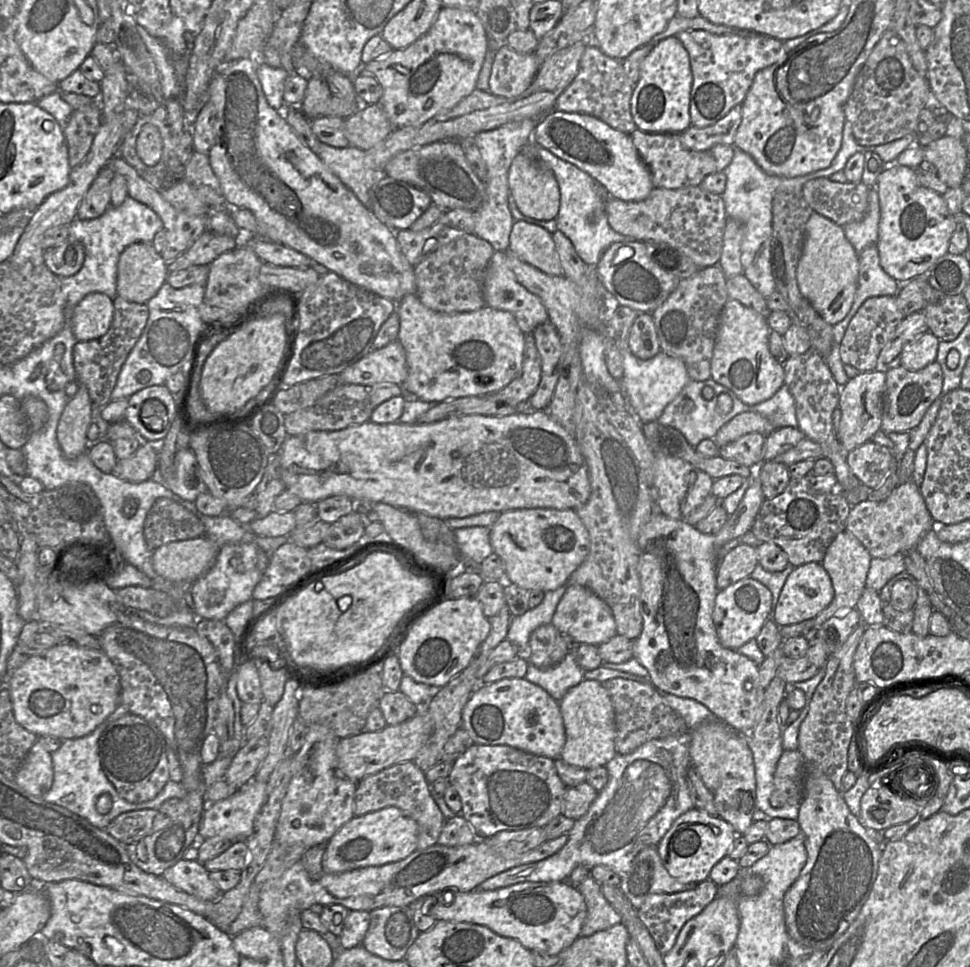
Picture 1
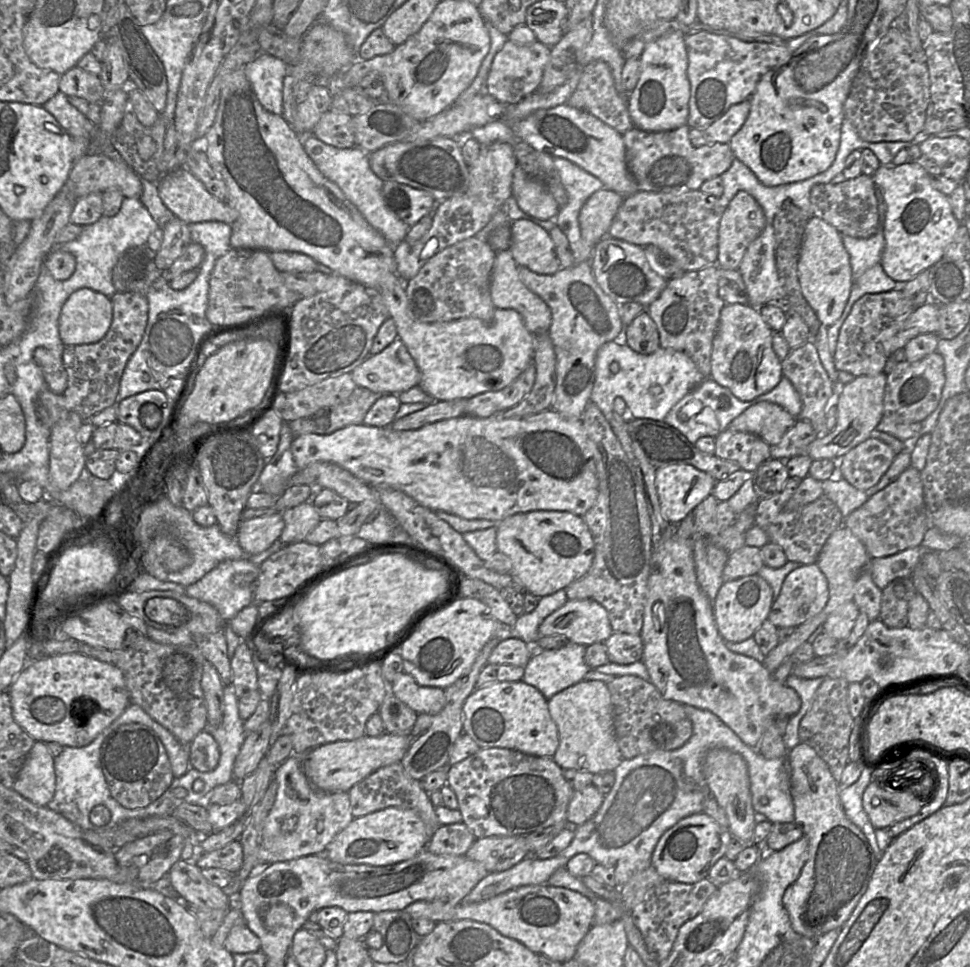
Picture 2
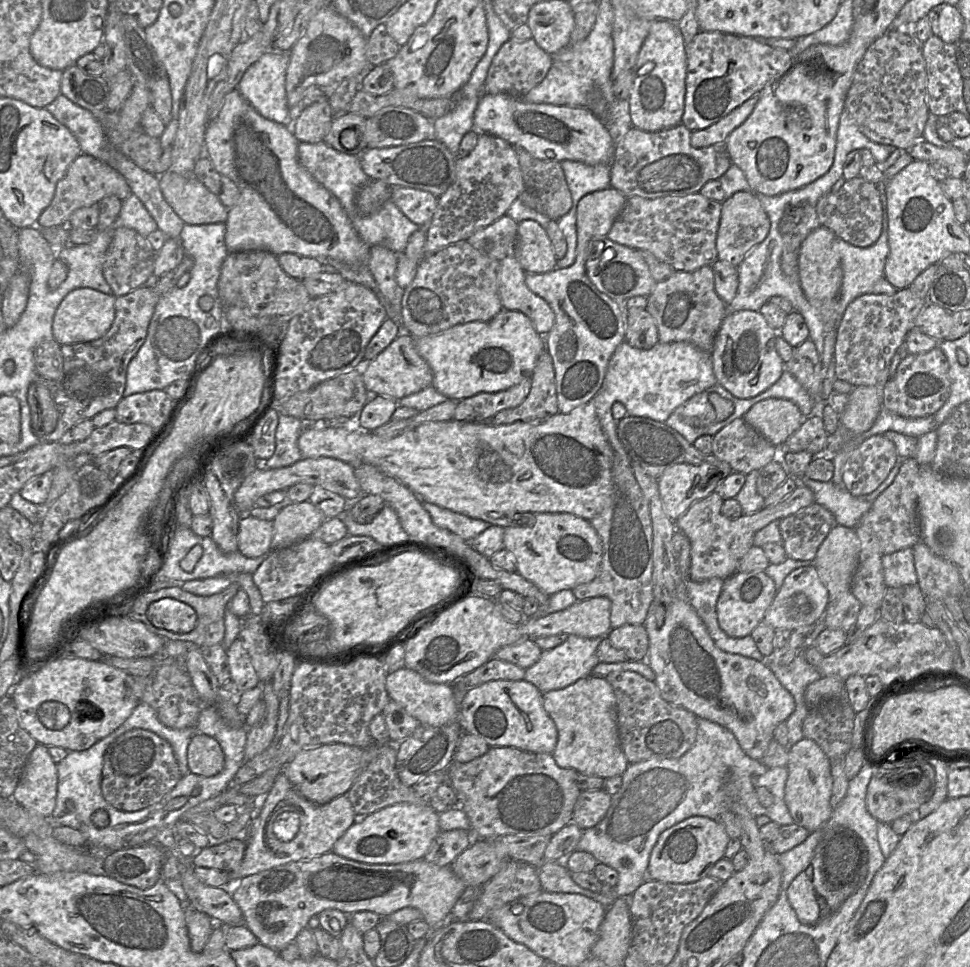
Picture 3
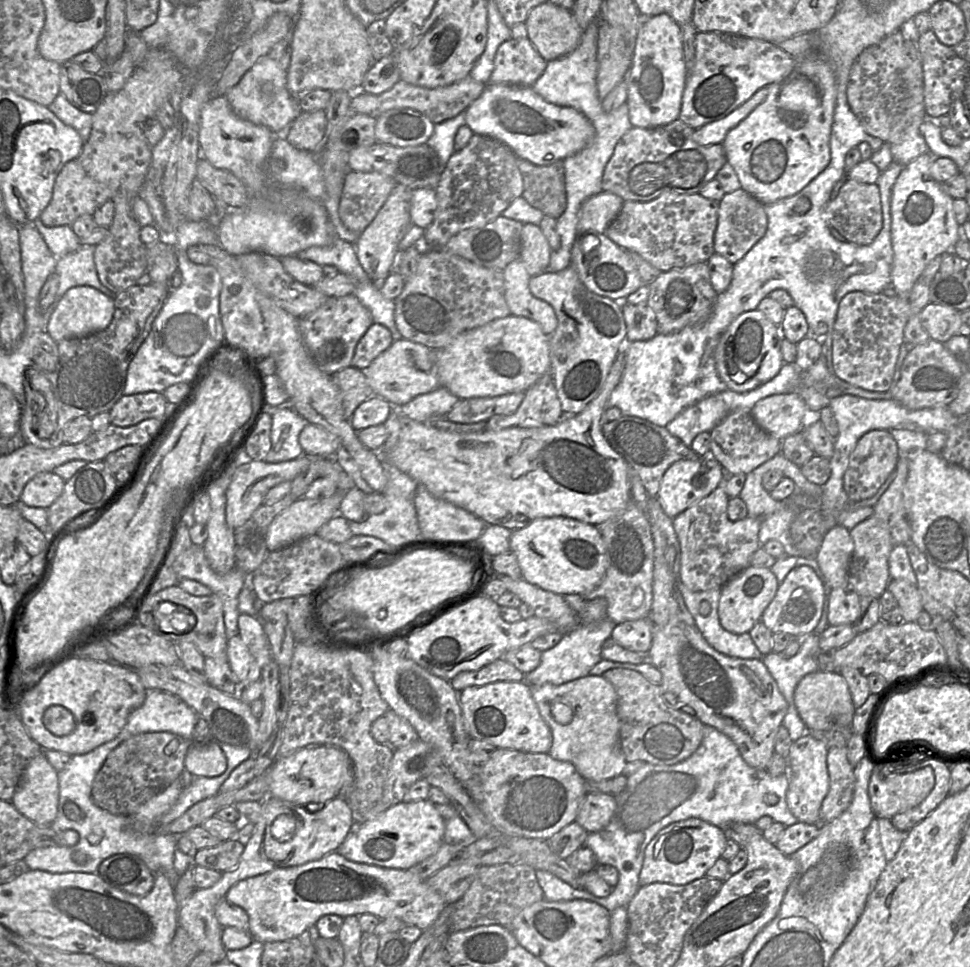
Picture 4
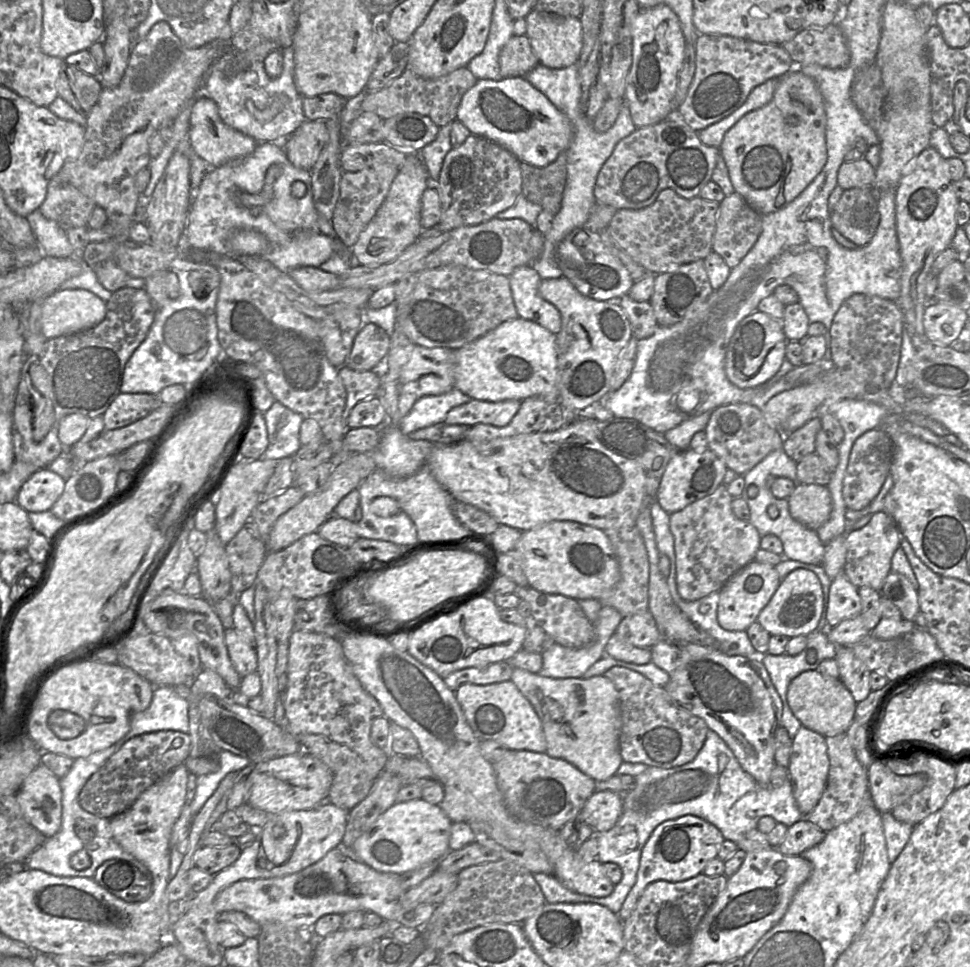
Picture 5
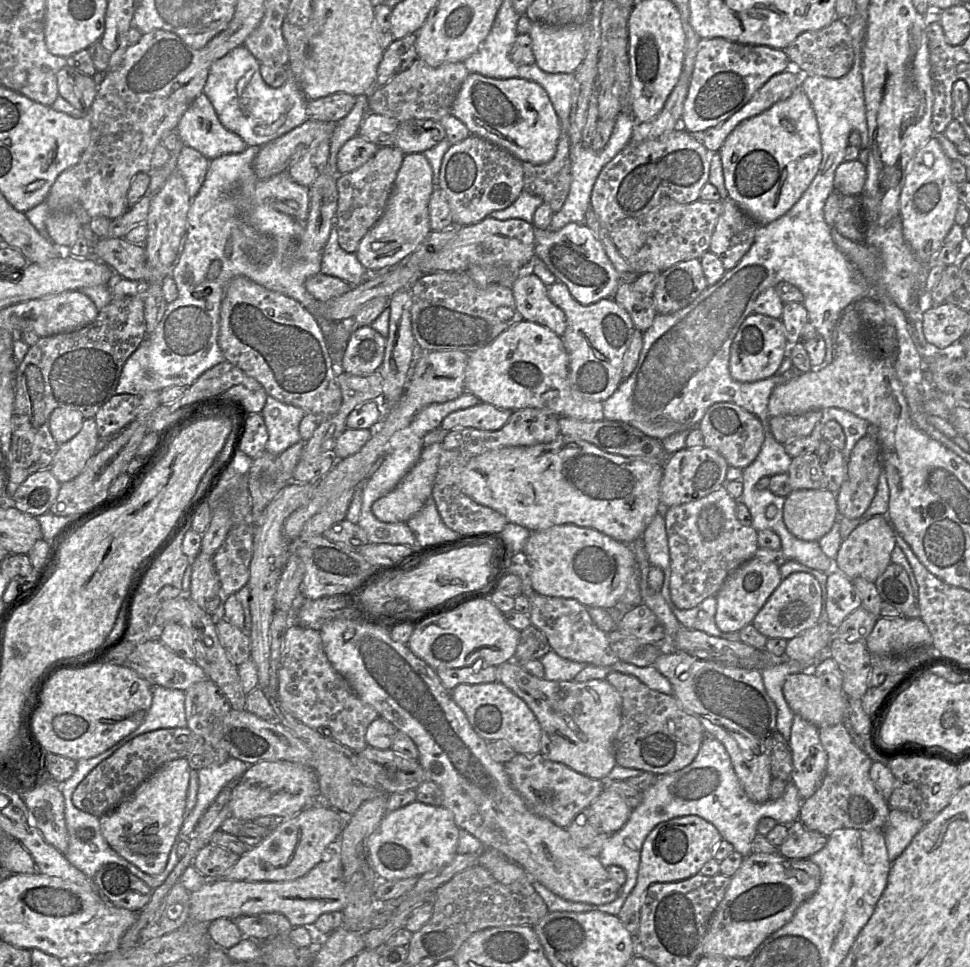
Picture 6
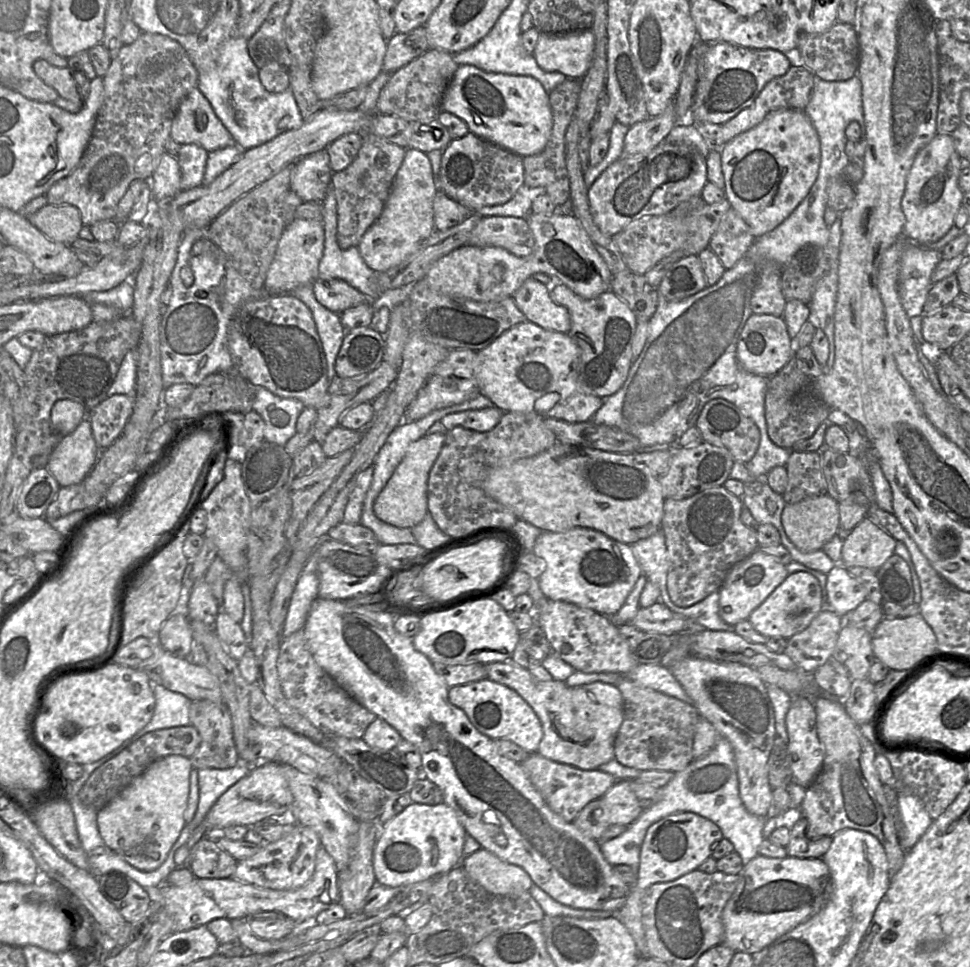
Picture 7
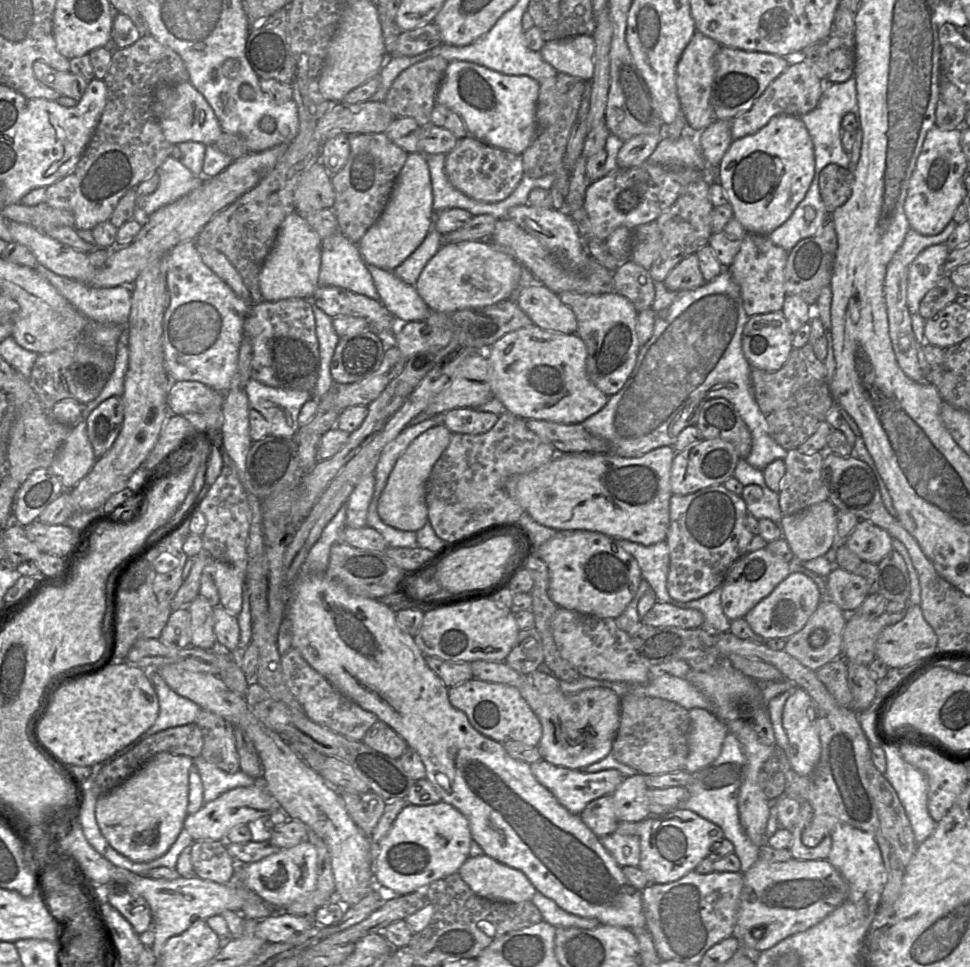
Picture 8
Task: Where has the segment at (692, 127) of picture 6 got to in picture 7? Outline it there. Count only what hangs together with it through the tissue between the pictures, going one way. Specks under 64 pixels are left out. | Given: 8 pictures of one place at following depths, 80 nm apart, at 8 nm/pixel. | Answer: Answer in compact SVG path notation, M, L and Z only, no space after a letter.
M726 42L706 43L705 53L699 61L690 119L699 127L718 127L748 107L764 86L787 72L792 65L787 56L774 49L752 49Z

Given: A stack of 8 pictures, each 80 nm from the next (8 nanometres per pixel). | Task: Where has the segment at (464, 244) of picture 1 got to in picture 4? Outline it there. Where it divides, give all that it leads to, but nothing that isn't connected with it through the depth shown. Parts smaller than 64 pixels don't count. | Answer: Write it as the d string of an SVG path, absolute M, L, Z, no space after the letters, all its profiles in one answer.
M431 249L422 254L415 274L405 283L394 303L395 324L402 337L434 349L447 346L466 330L511 314L505 300L503 271L479 266L442 249Z

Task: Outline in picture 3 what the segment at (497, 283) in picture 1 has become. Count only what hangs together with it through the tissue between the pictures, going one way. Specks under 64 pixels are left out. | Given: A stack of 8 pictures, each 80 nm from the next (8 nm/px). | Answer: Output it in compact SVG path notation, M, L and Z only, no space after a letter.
M515 256L500 261L499 296L502 307L526 315L535 330L546 337L554 326L555 314L547 301L527 287L525 276L526 272Z

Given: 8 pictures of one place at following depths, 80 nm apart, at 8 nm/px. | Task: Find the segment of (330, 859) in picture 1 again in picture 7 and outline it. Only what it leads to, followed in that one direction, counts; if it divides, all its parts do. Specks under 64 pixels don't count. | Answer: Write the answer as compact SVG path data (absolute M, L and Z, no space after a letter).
M446 803L409 804L384 826L380 826L373 855L376 883L402 888L451 871L464 858L466 835L467 831L456 812Z

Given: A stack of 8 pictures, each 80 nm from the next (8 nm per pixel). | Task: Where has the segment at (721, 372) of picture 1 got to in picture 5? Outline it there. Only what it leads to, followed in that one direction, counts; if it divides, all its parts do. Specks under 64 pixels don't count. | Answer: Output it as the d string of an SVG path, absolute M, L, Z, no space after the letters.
M755 311L737 326L726 348L724 369L729 381L741 389L759 387L780 369L785 358L787 339L781 321Z

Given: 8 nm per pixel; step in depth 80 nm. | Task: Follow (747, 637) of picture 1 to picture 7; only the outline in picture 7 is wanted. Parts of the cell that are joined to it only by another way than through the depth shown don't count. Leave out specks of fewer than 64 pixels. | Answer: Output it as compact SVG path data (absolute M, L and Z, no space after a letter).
M758 548L754 555L742 563L735 564L727 573L719 592L719 615L732 626L747 620L755 610L788 576L786 565L774 557L762 553Z

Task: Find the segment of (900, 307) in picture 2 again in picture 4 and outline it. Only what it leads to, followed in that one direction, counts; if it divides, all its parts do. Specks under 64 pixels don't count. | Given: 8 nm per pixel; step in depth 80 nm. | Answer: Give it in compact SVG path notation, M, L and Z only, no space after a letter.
M917 281L908 295L887 296L884 293L851 292L841 300L832 332L834 374L841 380L868 391L887 392L893 385L896 361L905 342L904 329L909 319L919 315L930 303L930 285Z

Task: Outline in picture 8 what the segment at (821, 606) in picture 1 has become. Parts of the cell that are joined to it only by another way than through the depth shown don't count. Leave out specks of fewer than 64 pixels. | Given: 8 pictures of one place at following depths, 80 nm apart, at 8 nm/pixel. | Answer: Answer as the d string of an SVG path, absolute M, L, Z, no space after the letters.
M791 571L774 590L744 616L754 633L764 639L787 639L800 631L818 607L822 596L815 582L798 571Z

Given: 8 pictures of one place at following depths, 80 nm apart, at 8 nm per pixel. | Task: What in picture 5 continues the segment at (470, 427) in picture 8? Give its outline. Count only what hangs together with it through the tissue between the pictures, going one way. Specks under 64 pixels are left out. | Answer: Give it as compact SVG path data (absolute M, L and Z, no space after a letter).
M471 399L448 411L445 420L449 425L467 425L485 423L502 427L507 425L520 407L521 400L506 399L486 401Z

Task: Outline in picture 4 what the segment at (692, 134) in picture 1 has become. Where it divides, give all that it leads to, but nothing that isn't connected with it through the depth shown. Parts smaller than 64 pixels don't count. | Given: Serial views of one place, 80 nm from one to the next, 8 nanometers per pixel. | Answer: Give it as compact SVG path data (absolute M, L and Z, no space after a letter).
M769 87L760 88L727 116L696 129L693 134L694 141L702 146L722 144L727 133L760 105L767 97L768 92Z

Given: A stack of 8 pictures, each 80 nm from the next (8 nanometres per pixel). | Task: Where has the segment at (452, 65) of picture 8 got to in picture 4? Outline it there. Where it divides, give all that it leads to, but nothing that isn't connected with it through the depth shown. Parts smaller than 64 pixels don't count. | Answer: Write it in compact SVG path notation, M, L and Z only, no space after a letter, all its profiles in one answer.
M488 83L481 96L467 107L465 113L466 125L474 134L496 139L507 145L518 158L539 166L551 165L579 152L595 136L593 124L581 112L571 107L561 107L546 101L533 90L532 86Z

